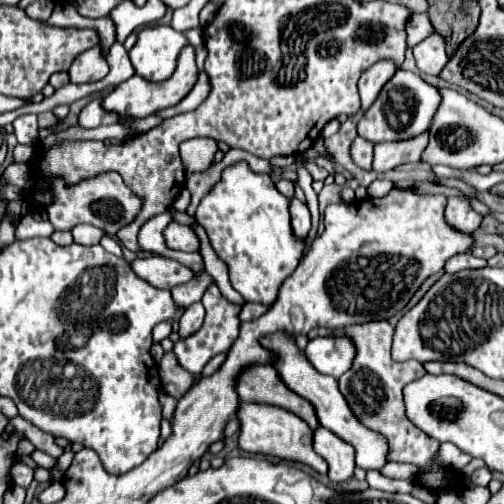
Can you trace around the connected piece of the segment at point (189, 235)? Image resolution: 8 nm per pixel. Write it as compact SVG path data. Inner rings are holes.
M170 222L164 230L164 240L166 246L172 250L182 250L182 252L196 252L198 250L198 238L196 234L182 224Z

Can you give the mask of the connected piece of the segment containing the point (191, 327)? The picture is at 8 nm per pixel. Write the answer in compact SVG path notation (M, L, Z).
M194 302L192 306L186 308L184 316L180 318L180 330L178 330L180 338L188 338L188 334L194 334L196 330L200 330L202 322L204 322L204 306L202 302Z

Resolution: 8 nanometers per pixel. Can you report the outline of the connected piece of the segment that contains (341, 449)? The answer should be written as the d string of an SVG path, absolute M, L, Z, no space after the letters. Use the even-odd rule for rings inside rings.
M326 428L314 430L314 450L328 462L328 478L334 484L342 484L354 478L354 448L340 440Z

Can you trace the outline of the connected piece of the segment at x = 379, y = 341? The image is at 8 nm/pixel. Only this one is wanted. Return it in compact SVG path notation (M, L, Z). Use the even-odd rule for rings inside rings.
M374 320L374 322L366 322L366 324L356 324L356 326L346 326L346 328L338 328L332 330L330 336L332 338L348 338L352 340L354 348L356 348L356 358L350 366L350 374L342 374L338 378L340 382L340 392L346 398L346 402L350 404L352 412L360 418L360 422L364 422L364 426L368 426L370 430L380 430L380 434L384 434L390 442L390 460L396 462L410 462L410 464L418 464L420 476L418 482L424 488L430 490L446 490L446 488L454 488L458 484L458 476L442 466L432 464L432 456L436 454L440 442L430 438L428 434L424 434L418 426L414 426L406 412L404 412L404 402L402 402L402 390L408 382L418 380L426 374L424 366L416 360L406 360L406 362L394 362L390 358L390 344L392 344L392 334L394 328L388 324L388 320Z

